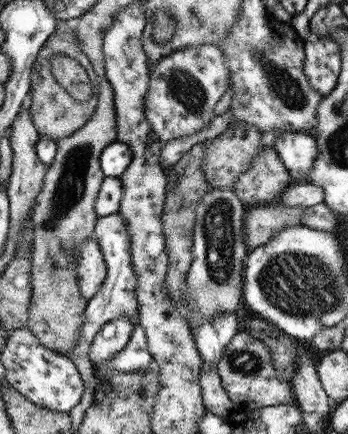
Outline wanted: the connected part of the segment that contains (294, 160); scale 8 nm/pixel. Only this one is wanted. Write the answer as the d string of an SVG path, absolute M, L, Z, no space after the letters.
M289 130L276 134L274 147L295 182L308 182L319 145L311 132Z

